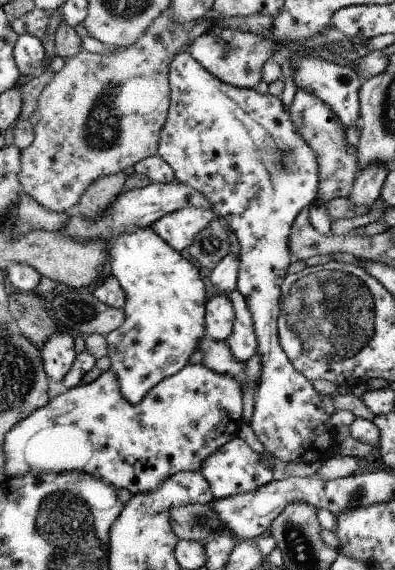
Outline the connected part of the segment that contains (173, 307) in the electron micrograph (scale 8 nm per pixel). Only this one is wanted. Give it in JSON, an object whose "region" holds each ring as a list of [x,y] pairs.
{"region":[[[152,226],[149,228],[139,228],[139,230],[135,230],[135,232],[125,232],[125,236],[117,236],[107,248],[109,249],[107,252],[111,254],[111,262],[109,262],[111,274],[115,276],[123,286],[124,292],[127,294],[127,302],[124,306],[126,313],[125,322],[121,324],[116,331],[110,332],[105,336],[108,346],[106,356],[109,356],[109,360],[111,360],[110,369],[113,370],[113,372],[117,372],[124,396],[133,403],[140,403],[141,399],[143,399],[156,384],[159,384],[163,379],[176,375],[177,372],[187,367],[191,354],[198,350],[201,340],[207,336],[208,332],[205,332],[205,320],[207,319],[205,316],[205,298],[207,298],[207,296],[205,296],[205,284],[203,284],[203,280],[201,280],[201,276],[199,276],[199,270],[197,270],[189,260],[185,260],[177,250],[173,250],[172,245],[158,234]]]}

